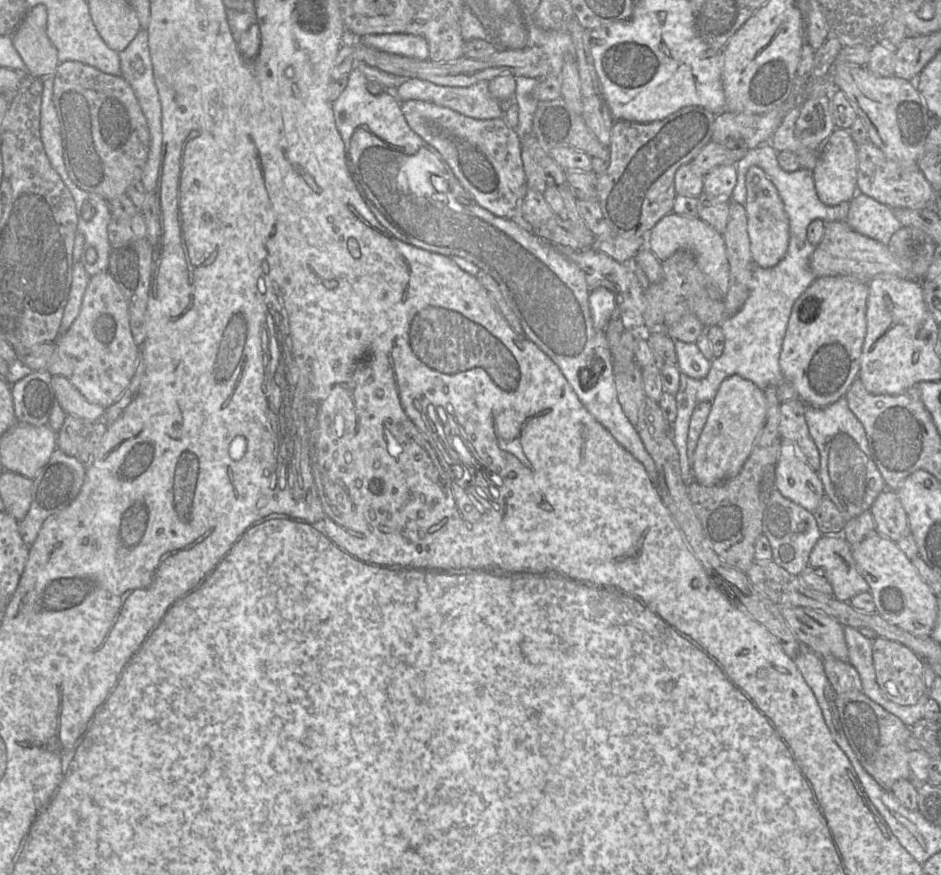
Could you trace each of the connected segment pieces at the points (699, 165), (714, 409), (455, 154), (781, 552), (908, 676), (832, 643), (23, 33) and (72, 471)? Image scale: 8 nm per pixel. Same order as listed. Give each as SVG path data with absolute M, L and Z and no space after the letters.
M709 142L689 164L697 175L705 175L712 169L722 165L735 165L746 156L750 150L729 149L722 144Z
M738 375L724 379L711 402L707 421L689 461L694 480L701 485L712 486L736 476L765 425L766 414L763 390Z
M421 100L401 101L409 127L440 155L476 203L499 217L521 222L521 203L528 190L521 159L522 139L503 118L474 119L448 107Z
M774 489L769 497L762 523L762 534L767 537L771 545L772 561L788 573L797 576L809 565L809 555L814 545L822 536L813 512L785 498L777 489Z
M883 637L873 640L872 658L876 681L884 697L898 705L915 705L925 693L925 661L903 644Z
M781 607L782 616L801 645L822 658L848 661L843 626L834 618L811 608Z
M36 5L11 35L12 43L28 73L36 77L54 75L60 61L56 47L47 35L47 9Z
M58 447L33 479L32 500L23 520L19 521L19 532L26 545L31 545L38 536L43 523L52 515L68 506L78 495L87 472L87 466L76 456L65 454Z

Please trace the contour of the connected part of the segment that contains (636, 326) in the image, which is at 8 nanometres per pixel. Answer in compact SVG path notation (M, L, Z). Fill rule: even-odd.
M555 245L557 249L570 261L575 263L584 273L587 285L591 291L591 308L600 305L597 302L596 290L605 288L613 292L616 298L617 307L614 311L619 316L625 330L640 330L644 325L645 312L645 290L641 287L639 280L630 264L618 262L605 253L594 248L584 250L573 249L563 245Z

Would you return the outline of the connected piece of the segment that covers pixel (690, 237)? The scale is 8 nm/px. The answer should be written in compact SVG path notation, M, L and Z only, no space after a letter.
M673 212L664 216L648 232L646 248L649 248L661 262L678 250L691 251L707 281L716 286L723 294L727 292L729 288L729 263L723 235L698 216L683 216Z

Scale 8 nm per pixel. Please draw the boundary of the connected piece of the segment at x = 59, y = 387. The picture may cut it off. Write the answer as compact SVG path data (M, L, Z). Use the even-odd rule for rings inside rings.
M53 376L52 387L55 401L67 415L72 415L90 422L103 420L105 408L87 401L79 390L64 376Z

